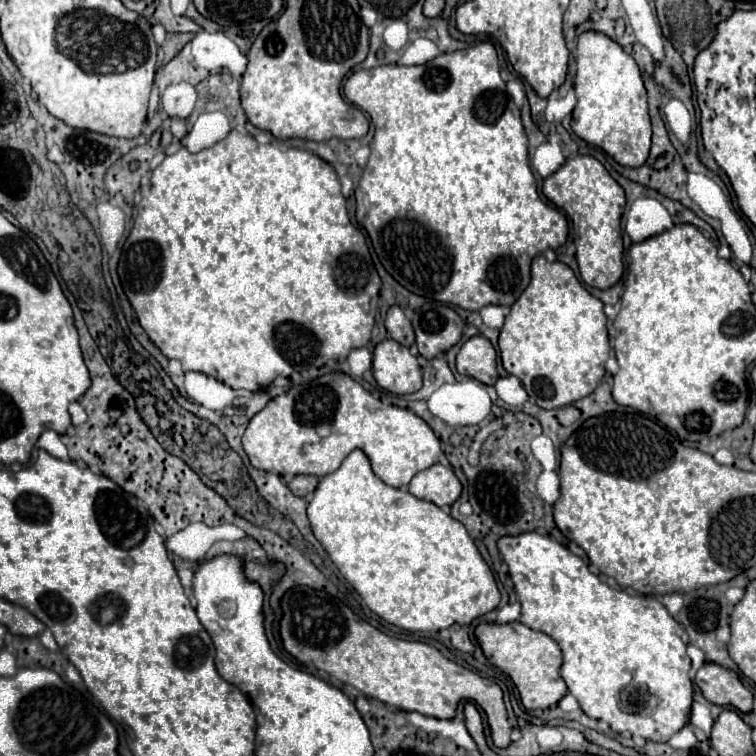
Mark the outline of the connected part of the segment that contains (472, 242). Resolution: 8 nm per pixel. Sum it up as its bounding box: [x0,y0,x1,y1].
[343,42,569,310]

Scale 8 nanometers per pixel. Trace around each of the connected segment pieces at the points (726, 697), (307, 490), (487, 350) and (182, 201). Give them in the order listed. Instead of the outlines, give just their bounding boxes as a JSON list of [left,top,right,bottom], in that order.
[[695,662,753,712],[289,474,319,498],[457,334,497,384],[119,130,381,390]]

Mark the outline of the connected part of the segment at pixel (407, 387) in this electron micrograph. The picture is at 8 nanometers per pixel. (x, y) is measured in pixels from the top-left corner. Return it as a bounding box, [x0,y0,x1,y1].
[373,338,421,394]

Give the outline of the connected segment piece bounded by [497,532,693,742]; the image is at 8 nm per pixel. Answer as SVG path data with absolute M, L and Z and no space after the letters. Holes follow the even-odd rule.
M537 532L503 536L497 546L509 566L509 576L523 608L521 624L551 636L559 644L563 652L561 678L587 716L607 722L615 732L629 732L653 742L667 742L687 724L693 684L689 678L691 660L681 638L683 626L657 598L613 588L601 582L579 556L567 550L567 546ZM623 695L628 695L628 699L623 700Z

